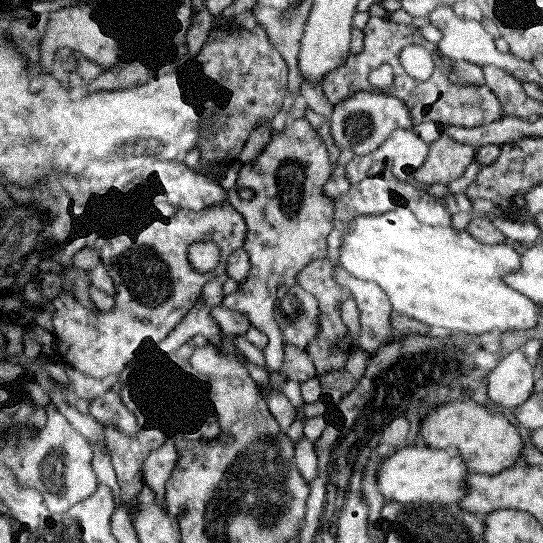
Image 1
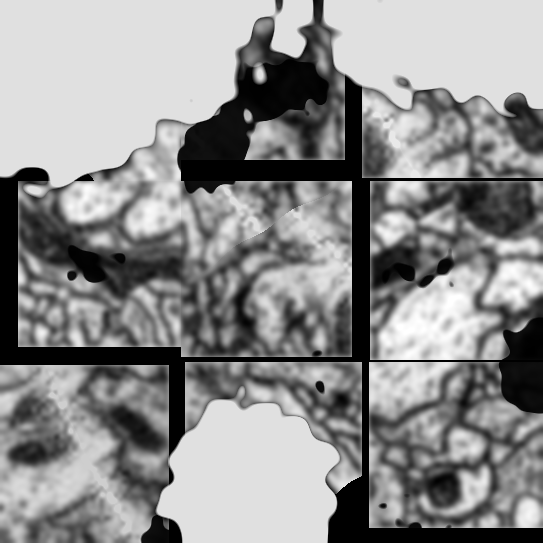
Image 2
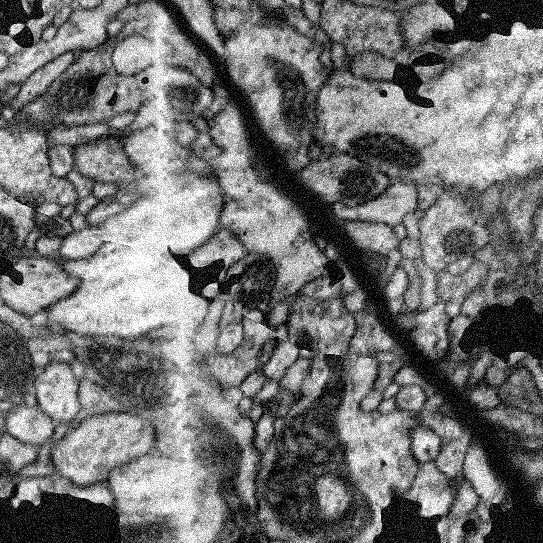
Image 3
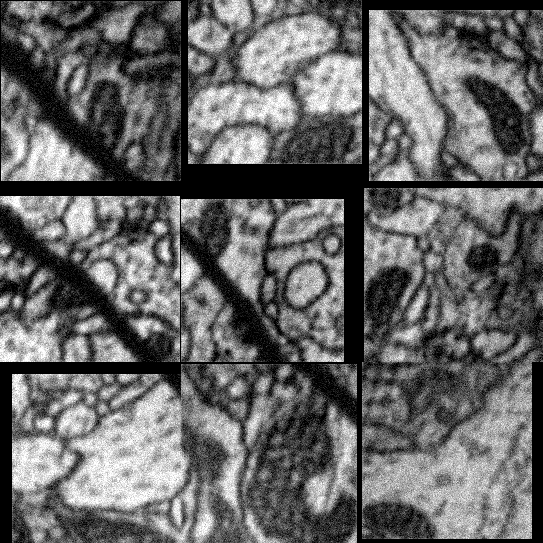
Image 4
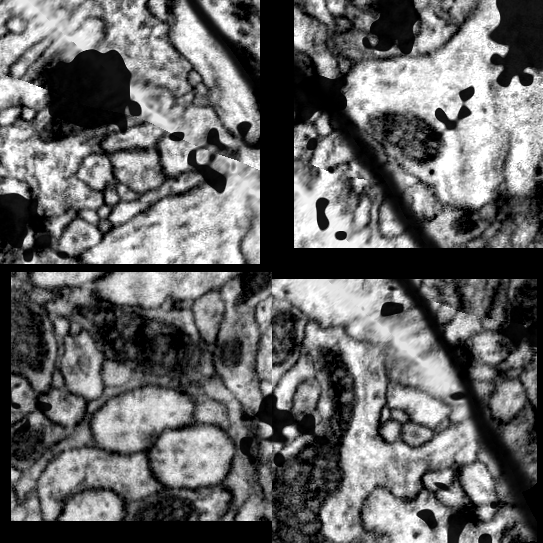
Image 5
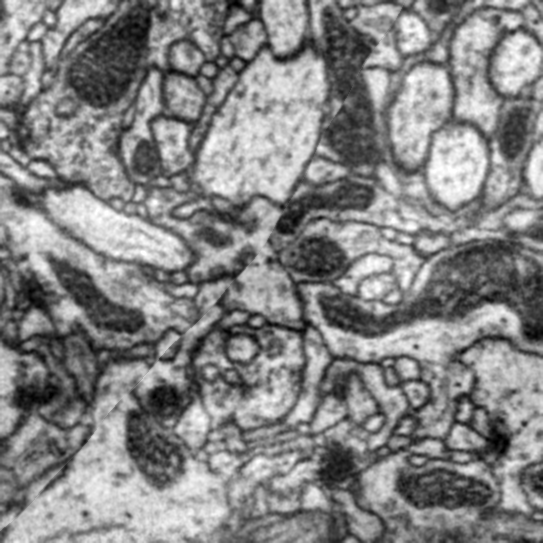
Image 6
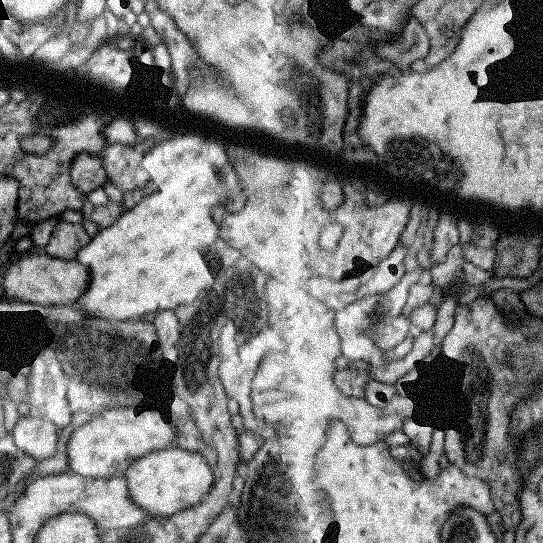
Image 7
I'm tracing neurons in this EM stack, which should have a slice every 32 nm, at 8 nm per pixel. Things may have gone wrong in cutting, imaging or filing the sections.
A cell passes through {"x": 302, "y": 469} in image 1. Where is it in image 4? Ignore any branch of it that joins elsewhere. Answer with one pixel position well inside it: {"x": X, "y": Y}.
{"x": 261, "y": 407}

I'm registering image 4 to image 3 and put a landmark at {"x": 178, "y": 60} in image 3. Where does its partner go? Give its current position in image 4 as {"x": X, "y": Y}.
{"x": 157, "y": 306}

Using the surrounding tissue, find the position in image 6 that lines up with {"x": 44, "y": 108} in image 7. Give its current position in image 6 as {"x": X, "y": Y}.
{"x": 133, "y": 14}

